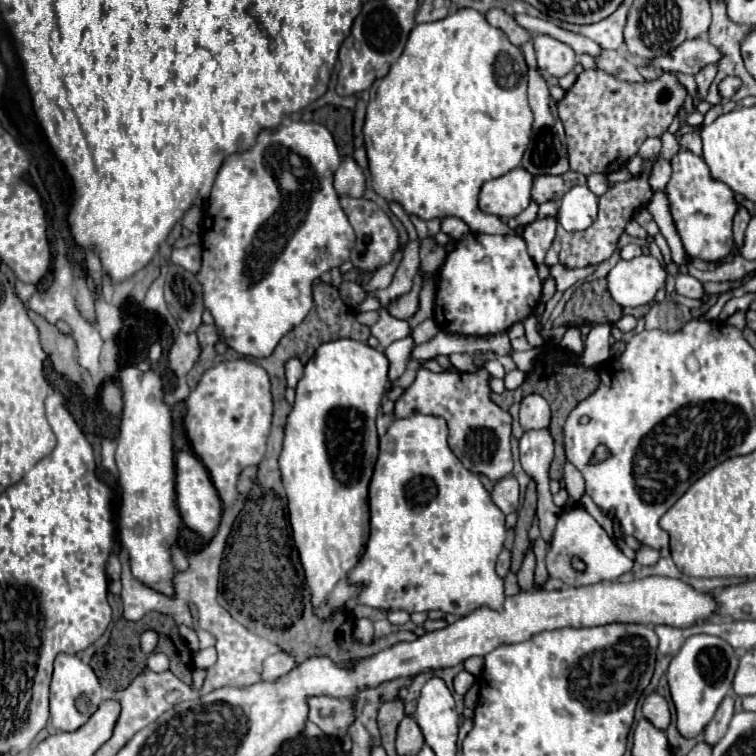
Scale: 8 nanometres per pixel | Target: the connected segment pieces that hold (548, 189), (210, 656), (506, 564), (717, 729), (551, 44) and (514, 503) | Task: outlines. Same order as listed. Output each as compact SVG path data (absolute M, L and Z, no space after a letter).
M566 172L562 176L536 176L532 186L532 200L536 204L548 202L548 200L558 202L576 184L586 184L586 176L576 172Z
M206 648L206 650L200 650L196 656L194 656L194 664L198 668L210 668L212 664L216 662L216 650L214 648Z
M508 548L502 550L502 554L498 556L498 562L496 562L496 572L500 576L506 576L508 570L510 570L510 558L512 558L512 552Z
M726 696L724 702L720 704L716 716L712 718L712 722L706 726L706 732L704 732L704 742L706 744L714 746L726 734L732 714L734 714L734 700L730 696Z
M536 36L534 50L538 58L538 68L550 76L562 78L576 66L574 50L552 36Z
M504 476L494 484L492 490L492 502L504 512L504 514L512 514L516 512L518 504L520 504L520 492L518 492L518 482L514 476Z

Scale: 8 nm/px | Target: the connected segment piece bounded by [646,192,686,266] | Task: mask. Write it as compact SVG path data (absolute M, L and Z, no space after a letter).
M656 192L650 202L646 204L646 210L652 214L654 222L658 224L662 236L666 238L670 250L672 250L672 260L682 266L686 262L686 252L680 244L680 236L672 224L672 216L670 216L670 208L668 208L668 198L664 196L664 192Z

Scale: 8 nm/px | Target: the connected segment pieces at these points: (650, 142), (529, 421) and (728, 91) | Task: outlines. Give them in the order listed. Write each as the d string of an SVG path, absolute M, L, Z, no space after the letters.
M648 138L648 140L640 146L638 154L640 154L646 162L658 160L658 154L660 154L660 138Z
M530 394L520 404L520 426L524 430L548 428L550 424L550 406L540 394Z
M728 76L728 78L724 78L724 80L718 84L718 92L720 92L720 96L722 96L724 100L730 100L730 98L736 94L736 90L740 88L740 84L742 84L742 80L736 80L736 76Z

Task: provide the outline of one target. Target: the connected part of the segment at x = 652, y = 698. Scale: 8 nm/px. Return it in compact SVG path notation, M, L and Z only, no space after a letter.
M652 692L652 694L646 696L646 700L644 700L644 704L642 704L642 712L644 712L644 716L646 716L656 728L660 728L660 730L666 730L666 726L670 724L668 704L666 704L666 700L664 700L660 694L656 694L656 692Z

